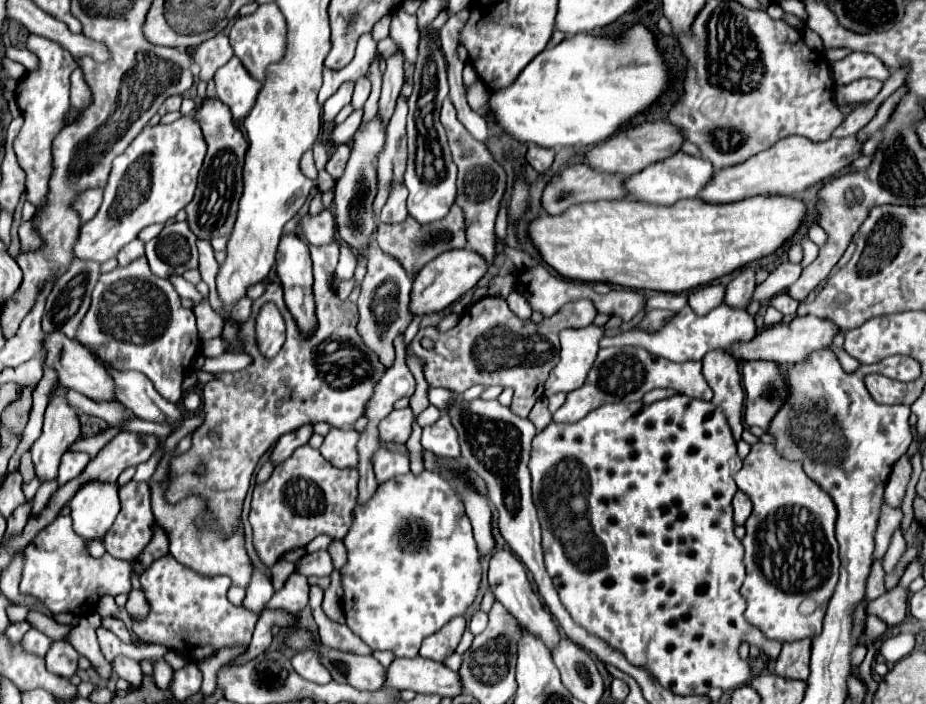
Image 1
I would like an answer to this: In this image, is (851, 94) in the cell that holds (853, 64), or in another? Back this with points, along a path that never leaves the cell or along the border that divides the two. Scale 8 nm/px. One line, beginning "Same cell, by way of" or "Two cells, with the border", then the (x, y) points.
Two cells, with the border (837, 87), (848, 85), (849, 83), (852, 83), (853, 81), (862, 78), (873, 78), (883, 82)

